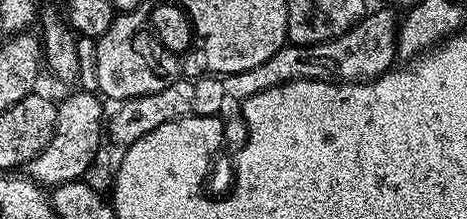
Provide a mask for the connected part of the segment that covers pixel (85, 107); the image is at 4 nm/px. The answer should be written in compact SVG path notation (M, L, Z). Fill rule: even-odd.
M73 91L65 100L57 103L57 116L55 117L55 133L43 149L31 161L27 161L23 168L39 186L52 189L63 183L70 183L76 179L84 180L101 147L101 135L103 139L103 124L107 119L106 104L100 94L89 91ZM102 103L102 104L101 104Z

